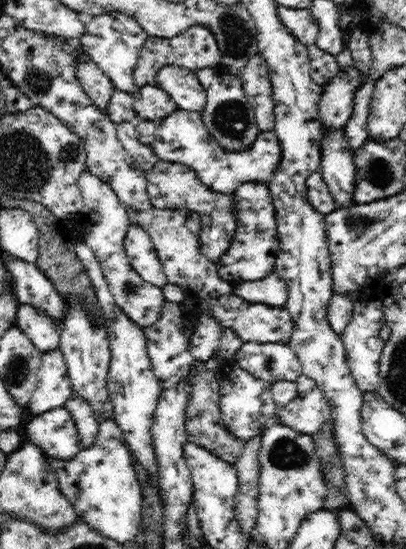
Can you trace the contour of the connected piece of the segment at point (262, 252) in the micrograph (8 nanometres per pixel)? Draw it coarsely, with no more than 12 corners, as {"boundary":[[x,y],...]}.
{"boundary":[[266,183],[232,194],[238,228],[216,262],[222,280],[260,280],[279,251]]}

